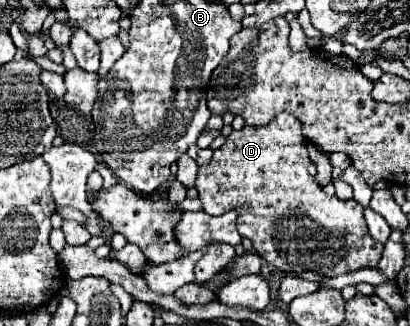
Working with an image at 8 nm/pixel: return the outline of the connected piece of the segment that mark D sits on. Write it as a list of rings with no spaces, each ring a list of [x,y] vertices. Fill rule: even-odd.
[[[280,113],[266,127],[244,125],[240,131],[232,131],[224,145],[214,151],[212,161],[198,169],[196,189],[204,211],[210,215],[226,213],[226,207],[234,207],[238,213],[238,231],[254,243],[254,251],[280,271],[314,271],[322,277],[336,277],[352,273],[362,267],[376,267],[382,259],[384,243],[374,241],[364,221],[364,207],[356,199],[342,201],[336,195],[326,195],[314,177],[308,173],[306,139],[300,129],[300,121],[290,113]]]

